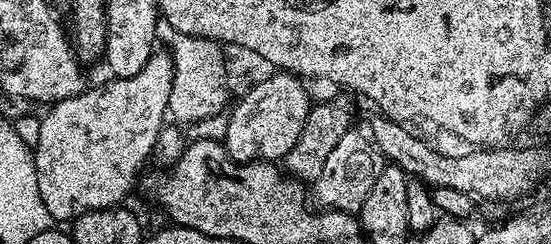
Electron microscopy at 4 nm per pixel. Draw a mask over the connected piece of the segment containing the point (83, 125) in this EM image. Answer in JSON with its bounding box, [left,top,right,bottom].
[33,49,173,221]

